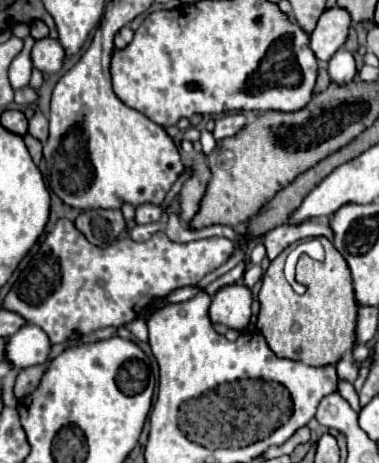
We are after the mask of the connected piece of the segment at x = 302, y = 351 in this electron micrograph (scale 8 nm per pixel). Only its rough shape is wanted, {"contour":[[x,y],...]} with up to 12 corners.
{"contour":[[326,237],[304,295],[284,249],[258,293],[255,327],[278,357],[338,363],[356,345],[348,263]]}

